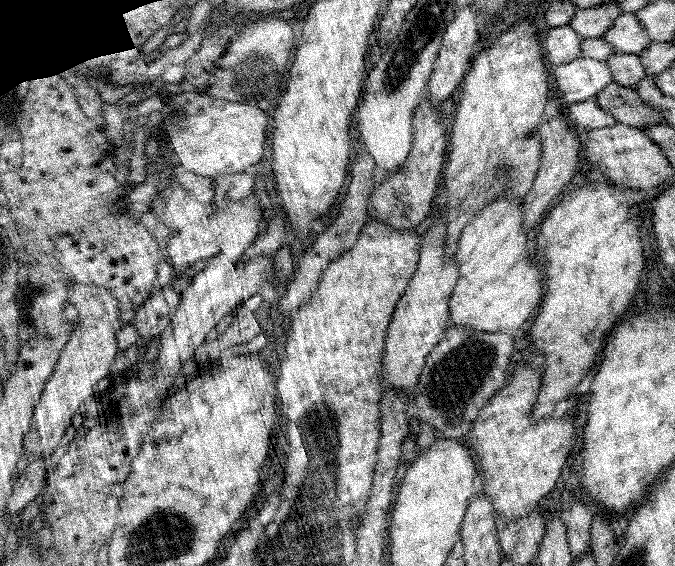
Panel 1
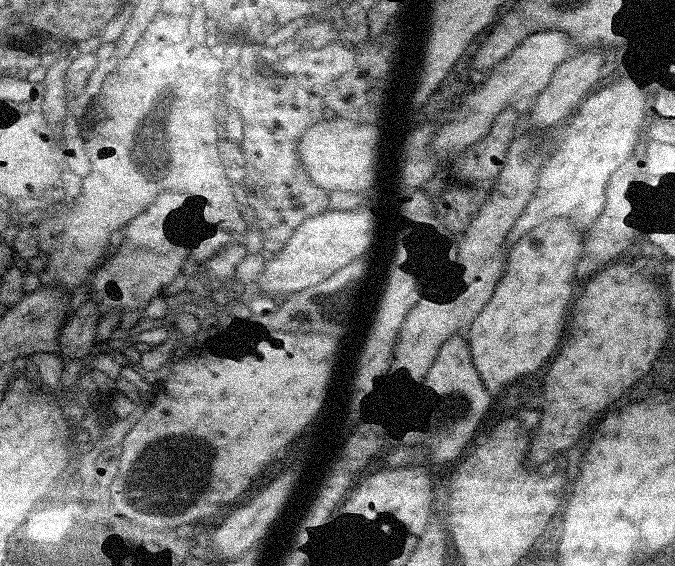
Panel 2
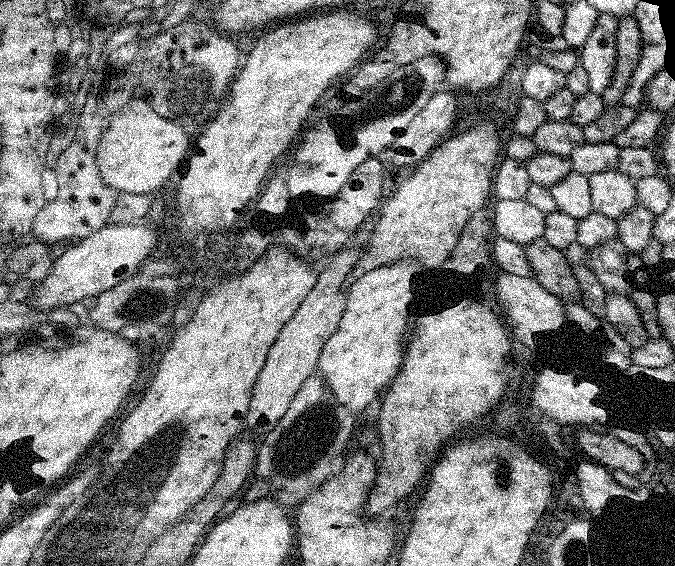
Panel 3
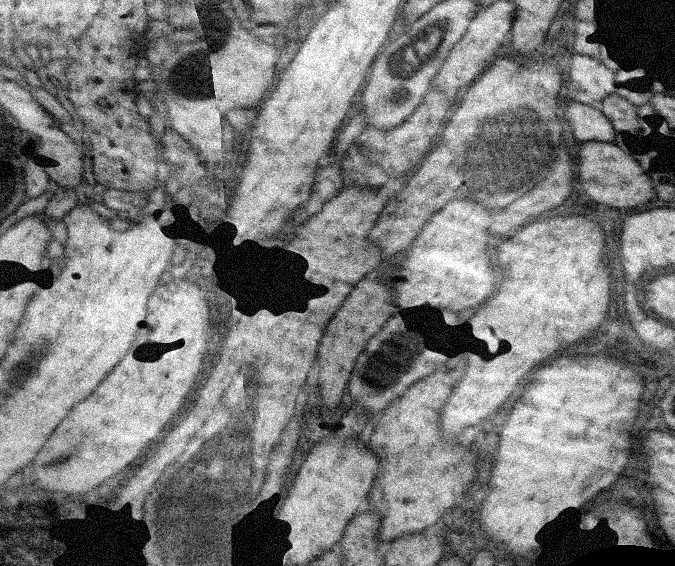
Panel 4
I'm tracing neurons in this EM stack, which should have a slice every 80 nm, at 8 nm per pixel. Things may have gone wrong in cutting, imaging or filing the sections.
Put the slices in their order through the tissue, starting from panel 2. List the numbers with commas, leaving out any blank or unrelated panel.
2, 3, 1, 4

